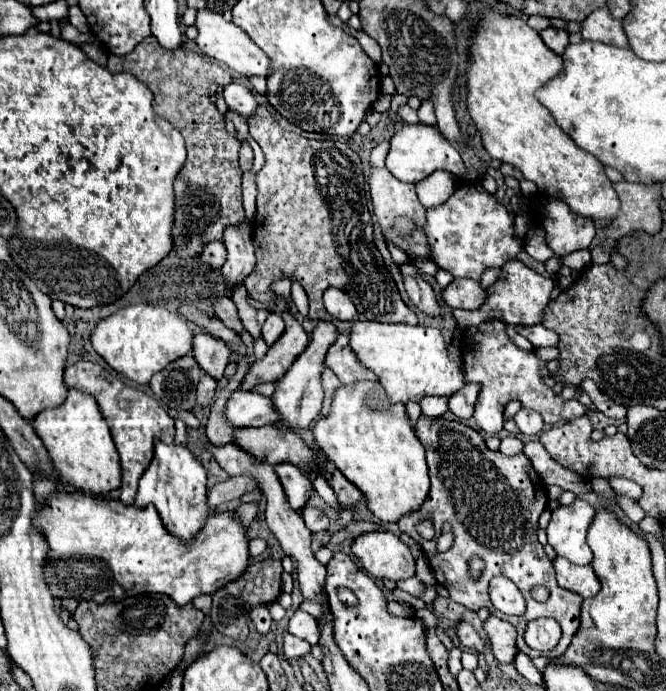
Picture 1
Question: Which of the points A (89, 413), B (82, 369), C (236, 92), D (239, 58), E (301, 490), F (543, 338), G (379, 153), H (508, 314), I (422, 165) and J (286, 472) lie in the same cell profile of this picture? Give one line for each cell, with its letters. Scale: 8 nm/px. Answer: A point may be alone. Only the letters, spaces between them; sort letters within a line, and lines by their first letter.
A
B
C
D
E J
F
G
H
I

